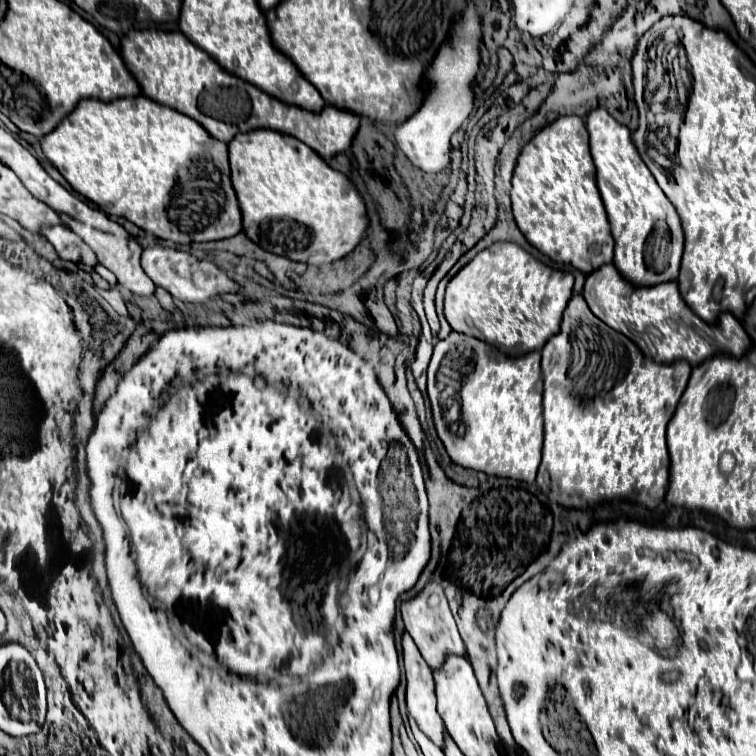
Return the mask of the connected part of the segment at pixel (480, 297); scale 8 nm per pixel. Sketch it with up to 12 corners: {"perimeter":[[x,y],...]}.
{"perimeter":[[521,246],[447,284],[455,332],[519,356],[559,332],[573,276]]}

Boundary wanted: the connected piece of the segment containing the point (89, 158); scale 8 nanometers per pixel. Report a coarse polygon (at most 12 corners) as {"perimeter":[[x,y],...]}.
{"perimeter":[[145,96],[39,140],[79,196],[161,240],[241,232],[227,144]]}

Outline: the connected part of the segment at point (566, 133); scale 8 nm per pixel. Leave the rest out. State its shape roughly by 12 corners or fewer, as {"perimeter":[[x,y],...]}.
{"perimeter":[[581,118],[523,148],[511,208],[527,242],[583,274],[613,262]]}

